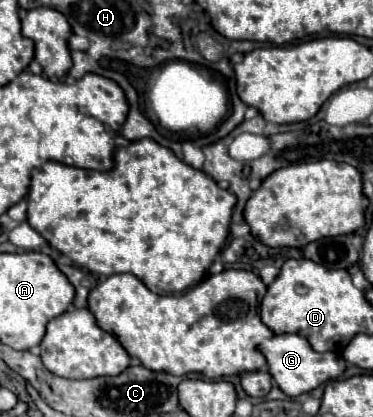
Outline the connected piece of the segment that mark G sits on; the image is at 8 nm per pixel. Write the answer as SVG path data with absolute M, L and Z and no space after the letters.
M273 335L271 339L263 341L257 347L269 365L269 375L273 377L273 381L277 383L277 387L289 395L289 397L297 397L301 393L309 393L315 387L337 379L343 371L345 371L345 359L339 353L317 353L309 347L307 339L303 339L301 335Z

